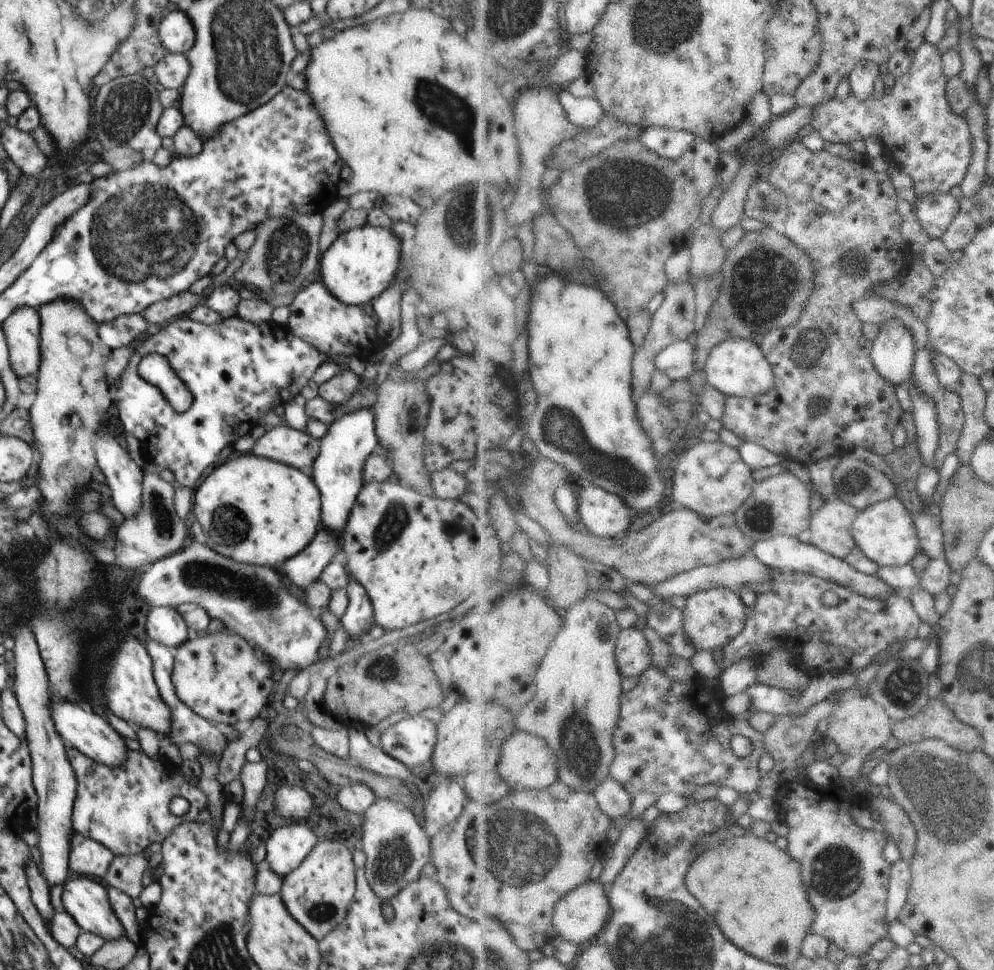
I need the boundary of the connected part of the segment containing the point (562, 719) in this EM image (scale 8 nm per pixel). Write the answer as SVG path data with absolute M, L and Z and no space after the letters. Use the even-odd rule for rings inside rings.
M588 598L578 603L575 607L572 607L566 614L564 628L560 631L558 638L551 646L548 656L545 658L537 674L539 691L537 692L536 698L517 717L520 731L528 731L536 733L538 736L543 736L558 751L561 768L560 781L564 781L572 788L593 792L594 794L599 790L599 787L602 787L603 784L611 778L611 770L615 766L615 760L619 756L615 745L615 734L616 731L619 730L620 719L623 712L623 694L625 692L622 690L622 682L624 682L625 674L621 671L619 665L617 643L619 642L619 636L622 631L623 629L620 628L620 622L618 622L618 611L602 601Z

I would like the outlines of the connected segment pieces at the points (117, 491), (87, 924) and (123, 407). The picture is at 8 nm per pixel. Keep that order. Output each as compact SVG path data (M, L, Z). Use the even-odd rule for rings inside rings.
M104 430L96 432L94 450L98 466L112 490L111 502L125 519L135 517L141 511L142 468Z
M71 875L62 886L64 888L62 902L66 909L65 911L72 918L75 918L76 924L82 931L101 936L105 942L115 941L126 936L125 928L112 908L107 893L107 886L103 881Z
M237 314L230 319L224 319L221 323L215 325L200 324L198 321L193 321L188 316L180 316L175 320L172 320L165 326L161 326L150 332L150 338L146 338L144 342L140 342L135 348L135 353L130 357L127 367L121 373L120 385L116 386L114 390L114 402L117 404L119 419L124 426L126 432L132 432L140 442L141 457L145 460L146 464L149 462L155 462L160 468L169 468L180 482L182 487L195 488L200 482L200 478L204 476L204 472L212 466L217 465L220 452L226 449L226 446L232 446L239 438L246 436L257 424L261 424L261 418L269 411L274 410L276 406L280 404L285 405L290 402L298 393L302 392L304 386L306 386L308 380L312 379L316 369L329 358L316 350L313 346L310 346L307 342L300 340L297 336L291 334L288 327L275 326L274 324L255 325L243 321ZM156 353L162 355L169 362L169 367L181 377L183 382L188 386L188 390L193 394L193 406L186 412L176 412L172 405L167 401L167 398L163 396L161 390L156 386L150 384L139 375L138 365L141 360L149 354Z

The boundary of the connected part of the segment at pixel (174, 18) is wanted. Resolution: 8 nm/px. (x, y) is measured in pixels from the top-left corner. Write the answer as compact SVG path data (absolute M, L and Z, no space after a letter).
M173 9L159 24L159 39L168 53L187 53L195 43L195 28L182 9Z

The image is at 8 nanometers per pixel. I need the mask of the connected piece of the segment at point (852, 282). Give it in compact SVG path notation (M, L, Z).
M797 140L772 161L770 168L766 172L766 176L788 193L786 201L790 209L786 219L785 235L811 254L813 263L821 269L816 276L816 280L821 284L815 288L807 307L804 309L802 318L796 324L789 327L775 328L764 338L760 338L760 345L765 355L774 365L777 376L776 386L767 395L760 395L756 398L729 397L726 403L725 417L722 422L726 428L737 434L744 443L753 442L761 444L768 448L768 450L783 456L786 460L799 461L804 466L818 464L821 460L836 455L845 456L846 454L853 454L860 447L870 449L881 455L890 454L897 449L896 442L894 442L894 432L896 432L898 424L902 423L902 418L905 415L904 408L900 404L896 385L886 380L875 365L875 361L872 358L875 350L875 341L866 338L866 334L864 334L864 321L859 317L859 312L855 309L855 303L864 297L878 296L878 294L875 294L878 285L897 281L901 276L906 275L906 271L909 268L914 266L916 254L914 254L903 235L903 224L906 218L902 218L902 214L898 212L898 200L900 196L899 190L895 187L892 173L889 169L876 172L876 168L872 168L872 164L866 160L856 160L856 162L844 160L844 158L835 156L832 152L828 152L828 150L822 149L816 153L812 152L812 150L806 148L804 142Z

